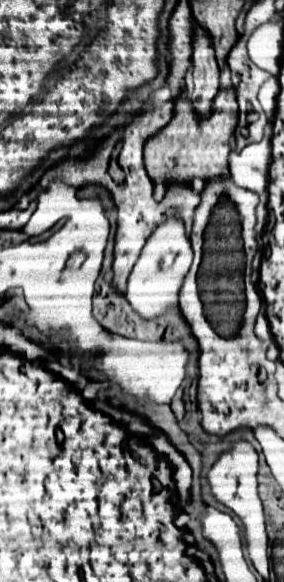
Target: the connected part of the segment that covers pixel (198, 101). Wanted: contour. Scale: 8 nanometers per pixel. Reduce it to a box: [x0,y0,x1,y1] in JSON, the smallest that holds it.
[188,26,220,114]

